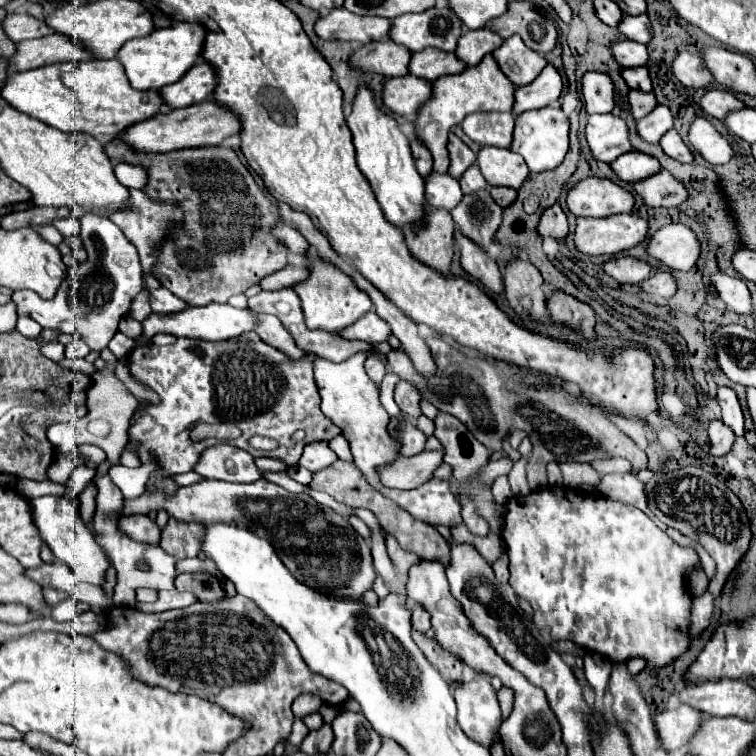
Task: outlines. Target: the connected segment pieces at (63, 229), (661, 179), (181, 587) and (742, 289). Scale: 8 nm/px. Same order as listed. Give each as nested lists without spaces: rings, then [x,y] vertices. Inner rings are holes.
[[[67,217],[67,219],[55,219],[51,223],[55,229],[59,229],[59,233],[63,233],[65,237],[79,237],[79,221],[75,217]]]
[[[665,169],[633,183],[633,189],[647,207],[677,207],[687,199],[685,185]]]
[[[185,573],[175,577],[177,591],[191,591],[199,601],[217,601],[225,597],[223,585],[219,579],[207,573]]]
[[[715,271],[709,275],[711,285],[715,287],[719,299],[733,309],[735,313],[751,313],[751,293],[745,285],[745,281],[729,277],[721,271]]]

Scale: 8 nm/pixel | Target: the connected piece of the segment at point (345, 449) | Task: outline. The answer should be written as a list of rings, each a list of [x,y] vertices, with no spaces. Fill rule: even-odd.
[[[337,435],[333,441],[329,441],[331,449],[337,453],[339,459],[343,461],[353,461],[353,455],[351,455],[351,449],[349,449],[349,441],[343,437],[343,435]]]

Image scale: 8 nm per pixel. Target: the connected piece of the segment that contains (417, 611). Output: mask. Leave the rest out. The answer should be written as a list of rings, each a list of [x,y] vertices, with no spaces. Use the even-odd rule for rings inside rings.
[[[413,605],[413,615],[411,615],[411,627],[415,629],[415,631],[421,631],[421,633],[425,633],[425,631],[429,631],[429,627],[431,627],[431,621],[429,621],[429,613],[421,607],[421,605]]]

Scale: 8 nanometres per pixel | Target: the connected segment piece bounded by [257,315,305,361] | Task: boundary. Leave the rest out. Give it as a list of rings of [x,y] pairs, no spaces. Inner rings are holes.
[[[257,315],[259,317],[259,327],[257,327],[257,335],[261,337],[261,341],[265,341],[267,345],[273,345],[275,349],[281,349],[281,353],[285,353],[291,361],[299,361],[305,351],[301,351],[293,337],[285,331],[285,327],[281,325],[281,321],[277,321],[277,317],[273,315]]]

